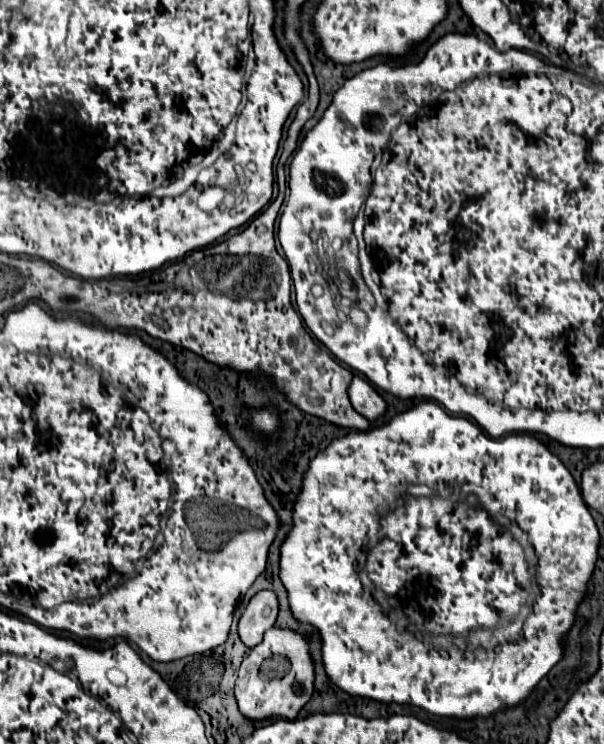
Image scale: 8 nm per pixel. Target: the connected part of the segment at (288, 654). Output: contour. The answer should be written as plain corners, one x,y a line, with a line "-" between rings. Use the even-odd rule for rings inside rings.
288,629
266,631
260,645
256,645
240,665
236,679
236,703
240,713
250,721
264,721
268,717
296,719
298,711
308,703
314,691
314,665
308,653
308,641

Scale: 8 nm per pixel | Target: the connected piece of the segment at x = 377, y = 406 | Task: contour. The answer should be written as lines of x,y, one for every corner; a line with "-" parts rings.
354,375
350,387
348,387
348,397
352,407
364,415
368,421
378,419
384,411
386,411
386,403
384,399
376,393
376,389
362,377

